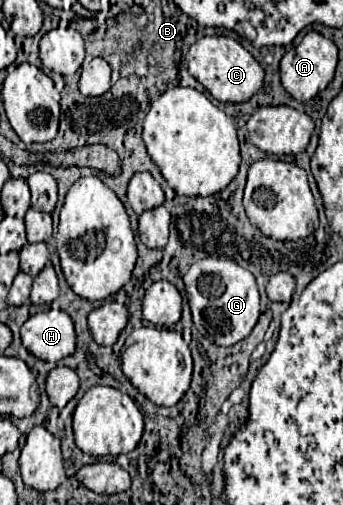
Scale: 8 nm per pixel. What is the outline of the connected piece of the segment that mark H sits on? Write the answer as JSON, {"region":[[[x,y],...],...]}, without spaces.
{"region":[[[61,309],[35,313],[21,327],[21,341],[37,359],[57,363],[75,349],[73,319]]]}

